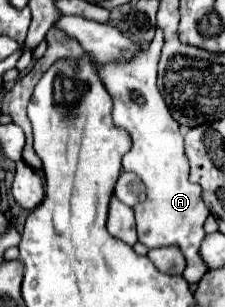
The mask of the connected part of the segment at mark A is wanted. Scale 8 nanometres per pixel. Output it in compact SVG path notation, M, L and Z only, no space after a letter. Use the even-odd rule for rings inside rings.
M157 27L151 45L127 63L99 65L99 75L109 95L113 97L113 121L129 131L133 147L123 157L123 171L139 175L147 187L147 199L133 207L137 219L137 235L149 249L179 245L187 267L183 277L187 281L199 281L207 273L207 265L199 255L201 241L205 237L203 223L209 217L207 205L201 197L201 187L189 181L189 163L183 147L183 131L175 123L171 109L157 89L157 61L163 47L163 29Z

